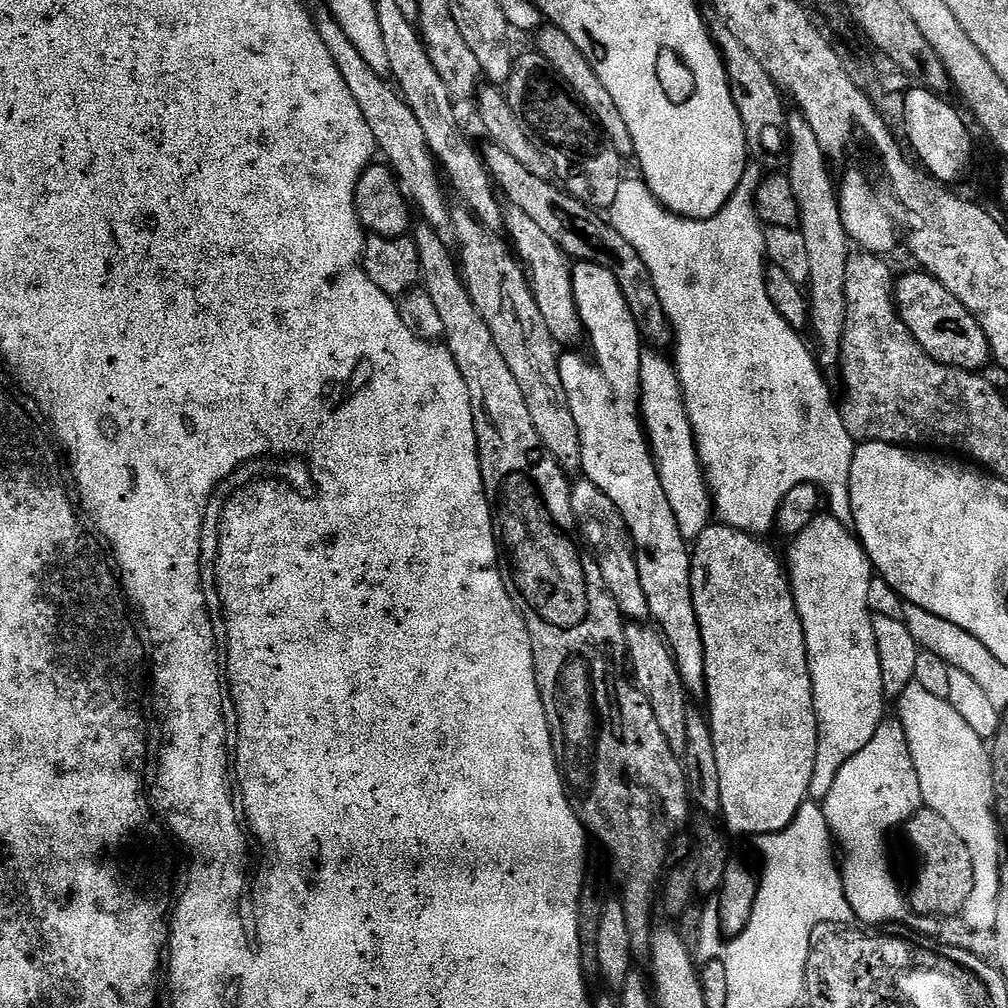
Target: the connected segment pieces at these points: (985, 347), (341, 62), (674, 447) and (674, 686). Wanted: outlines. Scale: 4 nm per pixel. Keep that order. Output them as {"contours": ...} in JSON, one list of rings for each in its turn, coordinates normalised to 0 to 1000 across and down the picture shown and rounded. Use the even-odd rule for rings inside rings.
{"contours":[[[[916,268],[901,270],[892,275],[887,293],[891,299],[893,313],[903,331],[919,347],[923,355],[932,361],[949,365],[955,369],[975,370],[976,364],[984,357],[984,344],[966,312],[938,288],[925,274]]],[[[314,11],[312,19],[319,42],[323,42],[323,50],[327,50],[339,77],[343,77],[343,85],[347,85],[347,93],[351,93],[351,101],[355,109],[359,109],[367,125],[367,133],[371,133],[374,148],[379,152],[385,166],[392,171],[393,178],[397,180],[397,186],[411,201],[412,207],[414,204],[421,213],[420,221],[426,222],[440,239],[447,239],[449,237],[448,206],[440,192],[442,185],[438,180],[438,170],[425,147],[423,133],[419,133],[419,121],[411,117],[411,109],[407,109],[407,105],[396,90],[378,72],[369,68],[367,62],[363,62],[359,54],[355,54],[355,46],[347,42],[343,30],[339,30],[339,26],[328,12]]],[[[750,165],[743,166],[738,173],[737,181],[730,186],[730,191],[722,197],[722,203],[710,214],[699,218],[686,218],[680,214],[669,213],[653,200],[643,183],[632,176],[625,179],[623,179],[624,177],[616,178],[613,193],[609,196],[605,207],[605,220],[617,232],[617,236],[629,244],[629,248],[632,248],[637,260],[641,262],[650,287],[653,289],[657,306],[661,309],[662,315],[667,321],[671,365],[659,354],[662,352],[656,351],[654,348],[636,348],[635,416],[639,422],[643,442],[647,446],[647,454],[651,458],[651,465],[655,468],[657,486],[661,486],[661,490],[665,494],[671,494],[675,488],[675,500],[673,496],[675,529],[677,534],[684,538],[689,538],[696,530],[696,526],[700,526],[702,521],[707,519],[706,500],[710,503],[711,510],[714,511],[711,512],[713,519],[723,520],[724,523],[737,528],[762,530],[758,528],[765,526],[766,519],[771,519],[774,501],[778,499],[780,490],[784,490],[784,486],[788,486],[788,482],[797,479],[797,476],[805,476],[812,472],[813,466],[824,465],[826,458],[837,460],[838,455],[849,449],[850,438],[846,437],[844,431],[839,427],[834,406],[825,398],[825,389],[821,386],[820,379],[817,378],[818,370],[815,368],[807,346],[805,349],[798,342],[799,334],[795,330],[789,329],[778,318],[776,312],[772,312],[772,308],[768,308],[768,300],[764,300],[764,292],[760,290],[760,276],[758,275],[762,252],[760,226],[753,211],[750,210],[749,190],[756,178],[756,171],[753,169],[755,170]]],[[[627,617],[619,624],[621,641],[623,642],[622,662],[632,683],[641,688],[645,696],[645,704],[649,704],[649,712],[653,712],[653,721],[661,728],[661,736],[665,736],[665,744],[678,751],[681,744],[681,712],[685,705],[685,691],[679,684],[677,673],[673,669],[670,653],[658,630],[650,622],[639,617]]]]}

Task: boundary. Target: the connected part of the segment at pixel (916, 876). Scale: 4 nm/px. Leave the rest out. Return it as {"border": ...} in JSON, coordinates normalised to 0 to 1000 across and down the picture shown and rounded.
{"border":[[[914,804],[901,814],[901,837],[909,852],[909,862],[905,865],[905,887],[903,900],[913,909],[938,910],[955,906],[956,896],[966,877],[966,863],[962,847],[950,831],[950,823],[935,812],[935,808],[924,804]]]}

